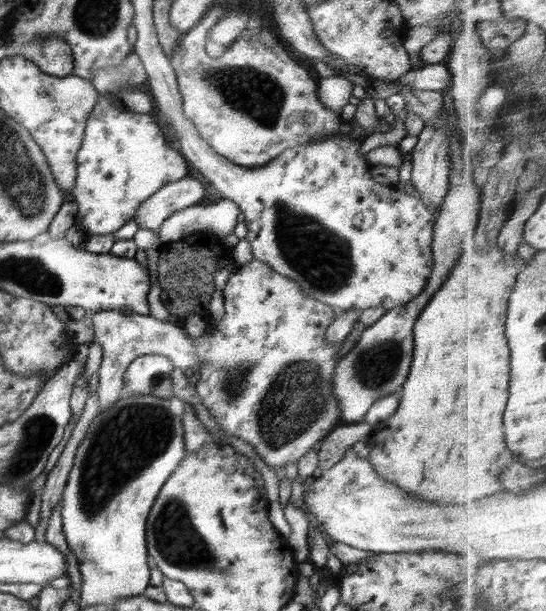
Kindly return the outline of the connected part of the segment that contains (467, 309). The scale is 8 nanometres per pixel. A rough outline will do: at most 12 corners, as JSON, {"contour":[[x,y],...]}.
{"contour":[[462,249],[413,326],[383,479],[503,489],[509,301],[526,266]]}

